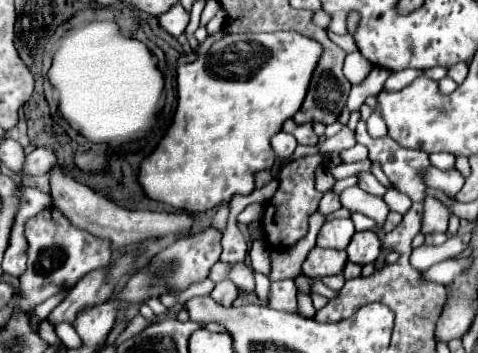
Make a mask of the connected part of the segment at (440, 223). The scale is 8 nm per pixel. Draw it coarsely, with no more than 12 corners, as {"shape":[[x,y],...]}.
{"shape":[[425,199],[421,233],[447,233],[451,211]]}

